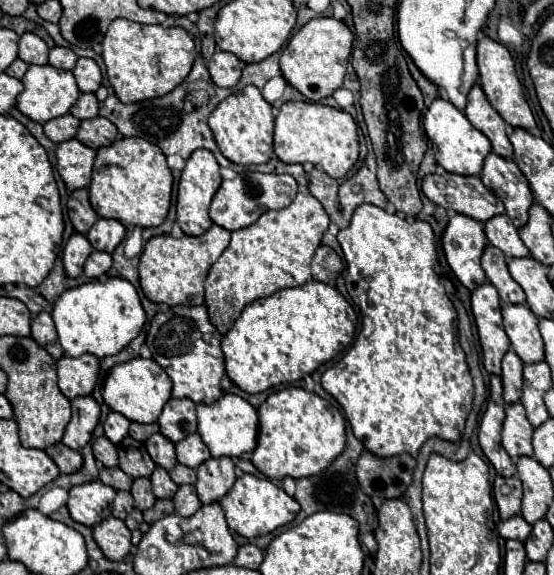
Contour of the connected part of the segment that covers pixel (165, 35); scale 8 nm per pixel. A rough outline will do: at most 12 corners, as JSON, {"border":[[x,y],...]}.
{"border":[[110,23],[102,59],[116,97],[162,97],[188,77],[180,27]]}

